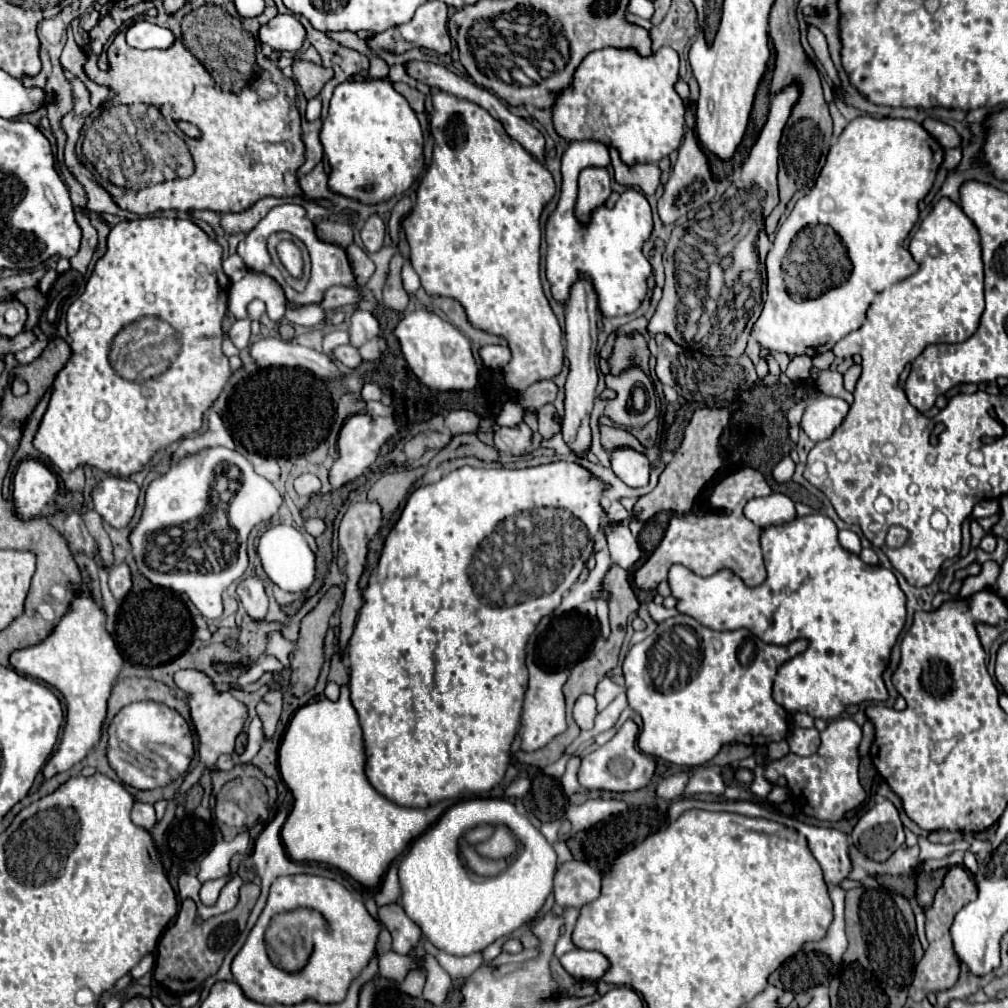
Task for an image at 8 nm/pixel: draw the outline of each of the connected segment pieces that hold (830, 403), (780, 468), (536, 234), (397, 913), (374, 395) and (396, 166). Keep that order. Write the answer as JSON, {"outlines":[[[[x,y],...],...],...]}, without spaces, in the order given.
{"outlines":[[[[821,397],[821,399],[815,399],[807,407],[807,411],[805,411],[803,419],[801,419],[801,429],[813,441],[827,439],[841,425],[841,421],[845,419],[847,411],[849,411],[847,401],[843,401],[839,397]]],[[[786,456],[784,457],[779,464],[776,465],[773,469],[773,477],[778,483],[784,483],[790,481],[795,471],[796,464],[793,460]]],[[[433,93],[433,115],[431,115],[431,135],[435,141],[433,147],[433,161],[431,167],[425,175],[425,179],[421,181],[419,189],[417,189],[417,205],[413,207],[411,217],[403,223],[407,239],[409,239],[409,247],[411,247],[411,263],[415,267],[415,271],[421,277],[421,285],[425,287],[425,291],[429,295],[445,295],[445,297],[453,297],[457,299],[465,311],[469,321],[483,329],[489,331],[493,335],[501,335],[507,339],[507,345],[513,353],[509,367],[503,369],[505,373],[505,383],[509,387],[513,387],[515,391],[525,391],[529,385],[539,383],[543,379],[553,379],[555,375],[559,375],[561,367],[563,367],[563,359],[565,359],[565,349],[563,349],[563,335],[561,335],[561,327],[557,317],[553,315],[547,297],[543,295],[543,287],[541,287],[541,279],[539,279],[539,241],[541,241],[541,229],[539,229],[539,219],[541,219],[541,211],[545,207],[545,203],[555,195],[555,181],[551,177],[551,173],[547,171],[547,167],[537,161],[531,153],[527,153],[515,139],[511,139],[503,125],[493,119],[483,107],[479,107],[477,103],[471,103],[467,99],[459,99],[451,93]]],[[[391,903],[379,909],[381,921],[385,921],[385,927],[389,929],[391,937],[393,937],[393,951],[407,955],[413,945],[419,941],[421,937],[421,929],[405,915],[405,911],[401,909],[401,905]]],[[[365,383],[359,395],[363,397],[363,401],[379,401],[381,399],[381,389],[375,383]]],[[[381,79],[347,81],[335,89],[329,105],[329,115],[323,121],[321,143],[331,165],[329,187],[341,195],[357,197],[361,203],[379,203],[393,195],[405,193],[419,177],[425,163],[423,159],[425,139],[413,109],[409,107],[407,99],[393,89],[389,81]]]]}

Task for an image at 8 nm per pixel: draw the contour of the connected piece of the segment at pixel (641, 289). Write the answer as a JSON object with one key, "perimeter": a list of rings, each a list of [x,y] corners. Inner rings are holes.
{"perimeter":[[[591,139],[573,141],[561,157],[563,185],[557,207],[553,209],[545,225],[545,239],[549,247],[545,273],[547,281],[551,283],[553,299],[563,307],[569,301],[569,289],[573,287],[573,283],[585,279],[595,287],[595,293],[599,297],[599,313],[603,317],[629,315],[641,307],[649,291],[647,279],[651,277],[653,269],[649,259],[643,255],[643,245],[653,233],[653,213],[643,193],[627,189],[625,193],[621,193],[619,203],[615,203],[615,209],[599,207],[591,213],[589,223],[581,223],[575,217],[577,177],[581,169],[593,163],[593,159],[609,159],[609,149],[603,143]],[[595,151],[601,151],[603,155],[595,157]]]}

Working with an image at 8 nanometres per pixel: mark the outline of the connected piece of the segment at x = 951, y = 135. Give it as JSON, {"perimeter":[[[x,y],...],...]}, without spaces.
{"perimeter":[[[925,119],[925,121],[923,121],[923,127],[925,127],[925,131],[927,131],[931,137],[935,137],[935,139],[941,143],[943,149],[953,149],[953,147],[959,147],[959,143],[961,143],[961,137],[959,137],[959,133],[955,131],[955,127],[949,127],[949,125],[941,123],[941,121]]]}

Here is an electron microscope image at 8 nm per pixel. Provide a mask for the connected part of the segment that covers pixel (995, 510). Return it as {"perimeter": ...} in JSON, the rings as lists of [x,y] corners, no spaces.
{"perimeter":[[[985,499],[985,501],[979,501],[973,509],[973,517],[981,519],[981,517],[991,517],[991,515],[999,515],[1001,513],[1001,505],[997,499]]]}

